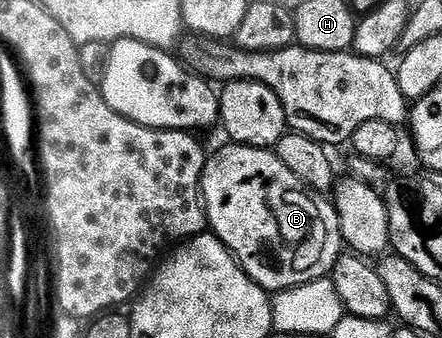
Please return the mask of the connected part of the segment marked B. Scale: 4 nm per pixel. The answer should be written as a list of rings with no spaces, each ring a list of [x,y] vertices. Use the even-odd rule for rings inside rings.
[[[227,144],[227,149],[222,149],[218,154],[211,156],[206,162],[206,169],[202,173],[202,188],[200,190],[201,200],[204,202],[206,219],[213,236],[217,237],[227,249],[234,255],[235,261],[241,265],[243,271],[257,283],[261,289],[267,291],[281,291],[284,289],[294,289],[298,285],[307,285],[313,281],[318,281],[321,277],[330,277],[334,272],[334,265],[339,257],[344,253],[344,242],[342,232],[340,231],[340,219],[338,213],[334,210],[333,204],[323,194],[308,188],[280,159],[269,149],[253,149],[247,145]]]

